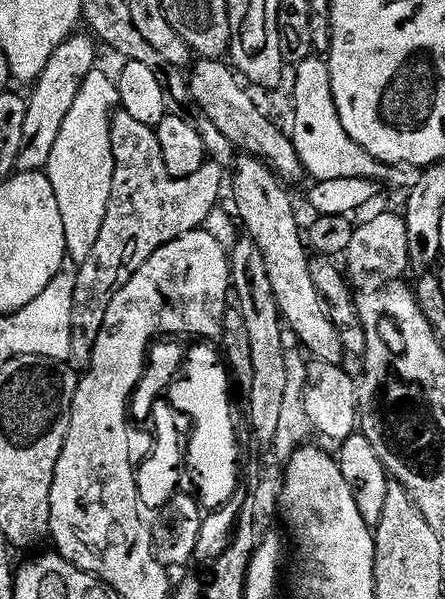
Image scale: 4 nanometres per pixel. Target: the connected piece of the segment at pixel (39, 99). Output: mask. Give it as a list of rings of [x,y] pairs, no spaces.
[[[80,35],[69,36],[58,50],[54,50],[50,62],[46,62],[46,70],[42,70],[31,89],[32,96],[27,97],[28,109],[26,122],[22,122],[22,146],[18,150],[16,172],[43,172],[47,169],[54,141],[62,131],[62,122],[66,122],[66,114],[70,114],[70,106],[74,106],[78,90],[82,90],[82,82],[86,82],[86,74],[97,67],[97,41],[91,35]]]

